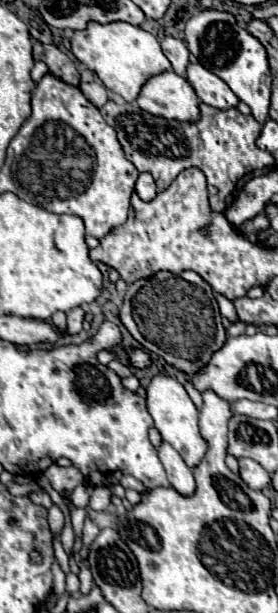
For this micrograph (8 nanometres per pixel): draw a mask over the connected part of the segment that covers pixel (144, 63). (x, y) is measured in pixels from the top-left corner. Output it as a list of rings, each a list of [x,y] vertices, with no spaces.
[[[111,22],[111,24],[87,24],[85,30],[77,30],[71,38],[71,52],[73,56],[93,70],[101,82],[115,94],[119,94],[125,102],[135,102],[143,84],[161,72],[171,70],[171,62],[161,52],[157,38],[139,26],[125,24],[125,22]]]

